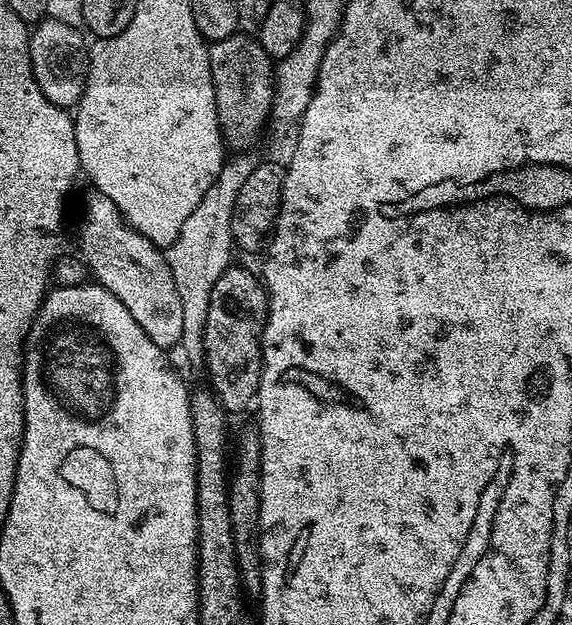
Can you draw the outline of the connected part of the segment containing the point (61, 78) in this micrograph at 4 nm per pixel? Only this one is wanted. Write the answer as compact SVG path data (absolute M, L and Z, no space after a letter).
M45 17L31 28L28 36L30 65L34 73L34 81L38 81L38 89L42 89L46 101L65 109L72 109L79 103L84 92L90 51L86 43L84 47L79 26L71 27L64 19L52 18Z

